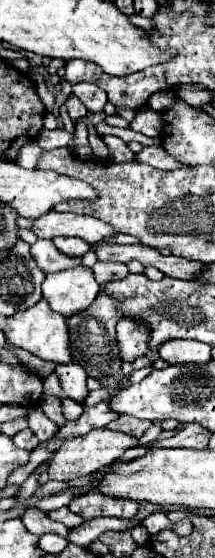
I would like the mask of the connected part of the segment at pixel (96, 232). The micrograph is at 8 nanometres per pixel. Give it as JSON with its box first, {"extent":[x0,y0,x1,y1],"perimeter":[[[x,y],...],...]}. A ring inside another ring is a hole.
{"extent":[30,211,116,245],"perimeter":[[[48,211],[46,215],[34,219],[30,231],[34,231],[38,239],[54,239],[58,235],[64,235],[64,237],[80,237],[90,245],[100,243],[116,233],[114,227],[102,223],[100,219],[76,213],[56,213],[56,211]]]}

